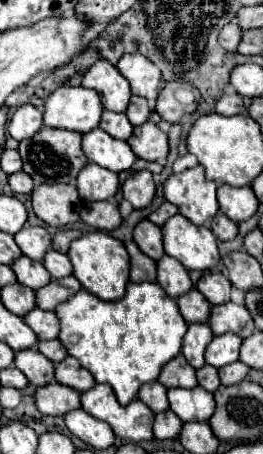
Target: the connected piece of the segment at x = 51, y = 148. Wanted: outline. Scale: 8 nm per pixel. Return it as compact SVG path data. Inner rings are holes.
M43 126L33 138L23 140L21 146L19 146L19 154L23 158L23 170L35 180L37 186L45 184L45 182L47 184L53 184L53 182L75 184L77 174L89 162L87 156L83 156L81 140L83 140L83 134L79 134L79 132Z

